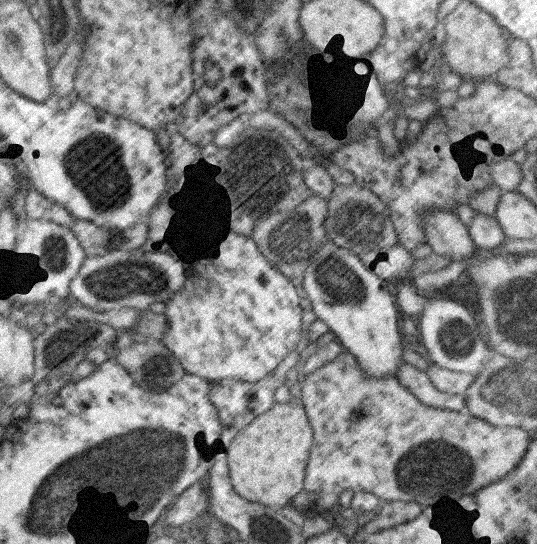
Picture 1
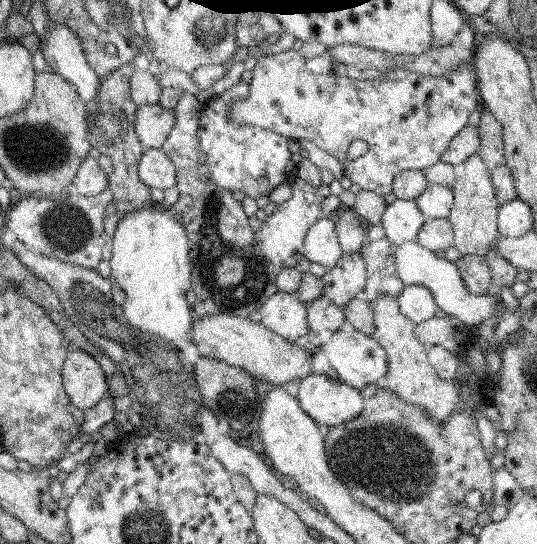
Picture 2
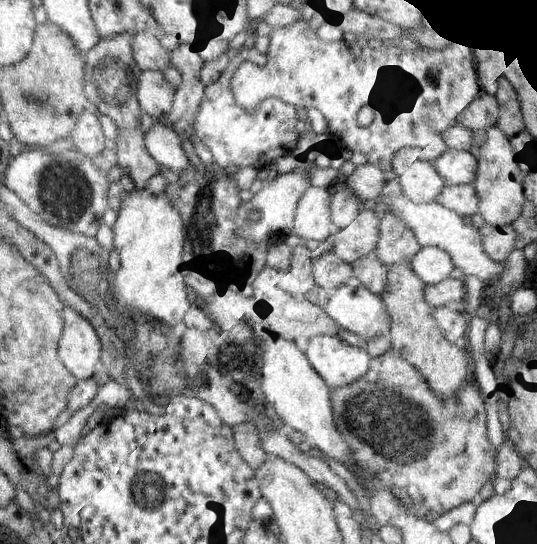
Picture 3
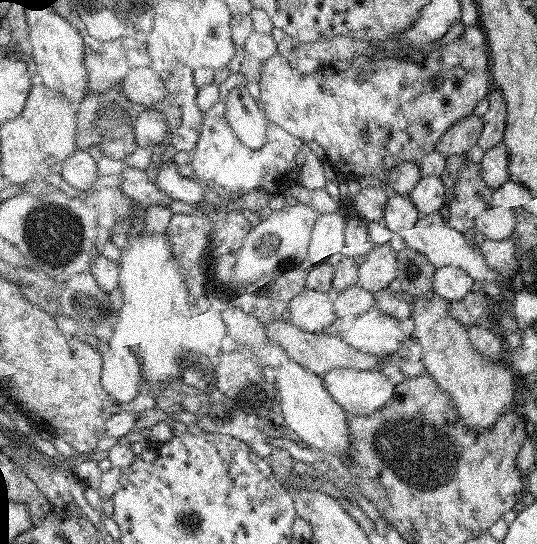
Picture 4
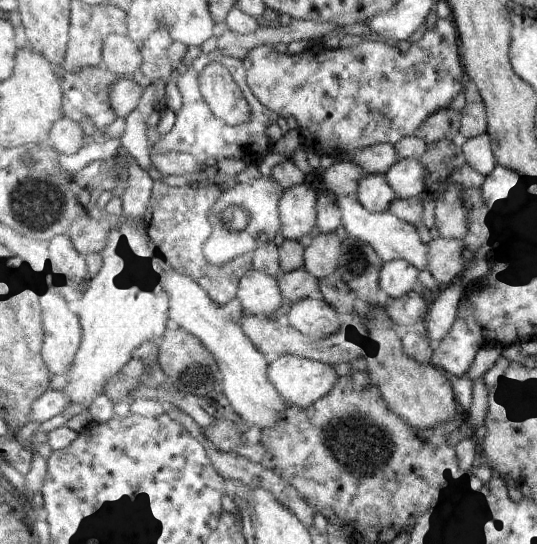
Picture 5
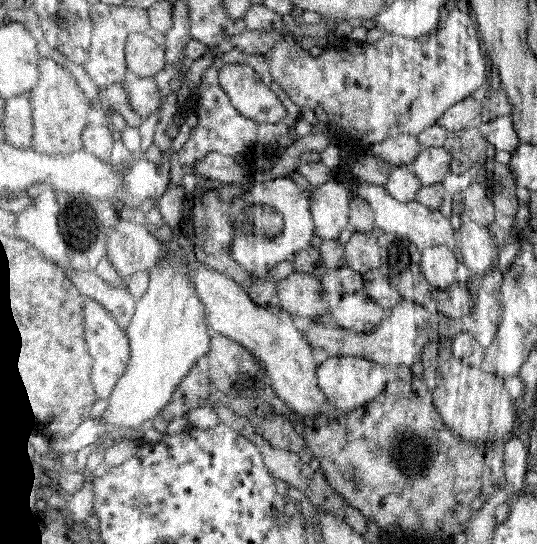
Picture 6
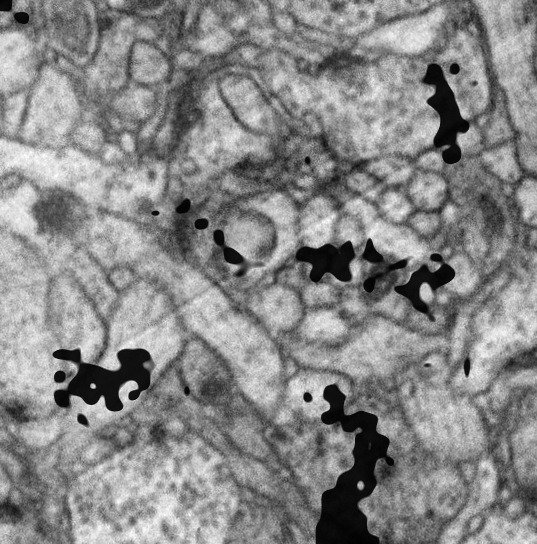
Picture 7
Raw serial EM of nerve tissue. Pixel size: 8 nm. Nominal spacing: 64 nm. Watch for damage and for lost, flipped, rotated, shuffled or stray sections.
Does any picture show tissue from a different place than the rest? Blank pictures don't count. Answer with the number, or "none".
1

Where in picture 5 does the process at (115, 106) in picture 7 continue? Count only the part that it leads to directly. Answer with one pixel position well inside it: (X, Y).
(125, 94)

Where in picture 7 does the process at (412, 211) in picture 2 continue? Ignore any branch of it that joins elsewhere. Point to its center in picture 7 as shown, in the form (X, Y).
(393, 205)

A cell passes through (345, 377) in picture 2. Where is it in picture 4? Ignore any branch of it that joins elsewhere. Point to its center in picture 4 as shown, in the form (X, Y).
(373, 331)

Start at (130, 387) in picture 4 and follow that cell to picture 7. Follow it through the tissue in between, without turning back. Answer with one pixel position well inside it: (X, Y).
(83, 331)

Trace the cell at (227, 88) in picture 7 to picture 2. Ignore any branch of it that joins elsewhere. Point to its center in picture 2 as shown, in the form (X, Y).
(409, 124)

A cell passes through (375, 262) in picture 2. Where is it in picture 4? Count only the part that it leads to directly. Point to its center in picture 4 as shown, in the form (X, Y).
(415, 273)

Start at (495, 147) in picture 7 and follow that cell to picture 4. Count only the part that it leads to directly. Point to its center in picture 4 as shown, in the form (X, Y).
(494, 168)

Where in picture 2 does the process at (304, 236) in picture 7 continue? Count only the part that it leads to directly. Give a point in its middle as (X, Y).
(321, 246)

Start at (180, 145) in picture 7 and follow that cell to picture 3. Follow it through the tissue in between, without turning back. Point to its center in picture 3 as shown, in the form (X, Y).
(264, 137)

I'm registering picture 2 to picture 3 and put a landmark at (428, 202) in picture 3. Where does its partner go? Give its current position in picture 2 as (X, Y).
(405, 241)

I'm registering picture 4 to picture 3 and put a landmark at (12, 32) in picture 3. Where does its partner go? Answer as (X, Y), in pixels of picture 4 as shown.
(8, 92)

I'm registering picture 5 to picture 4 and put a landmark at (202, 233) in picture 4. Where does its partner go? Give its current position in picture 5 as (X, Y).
(180, 200)

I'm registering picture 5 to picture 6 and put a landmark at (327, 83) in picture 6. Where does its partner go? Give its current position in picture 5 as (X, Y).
(296, 88)

